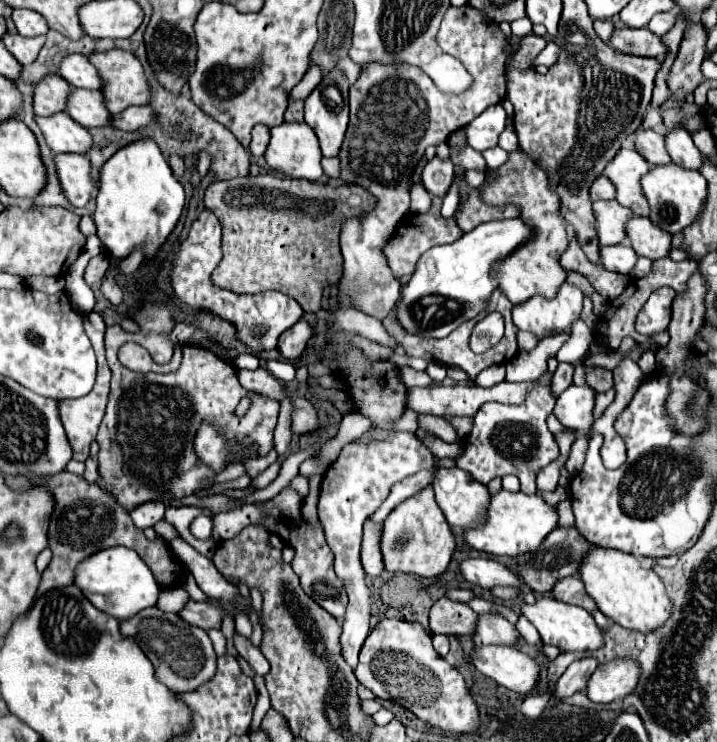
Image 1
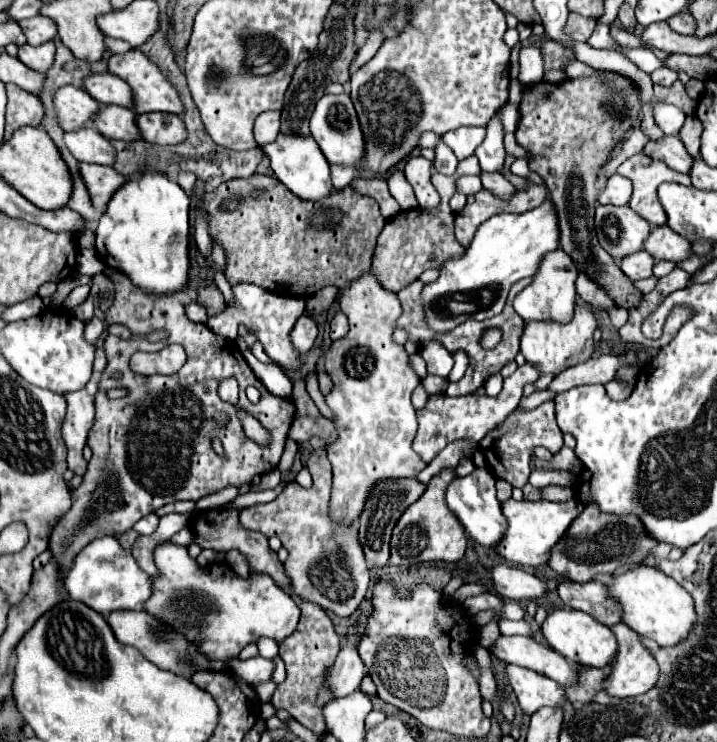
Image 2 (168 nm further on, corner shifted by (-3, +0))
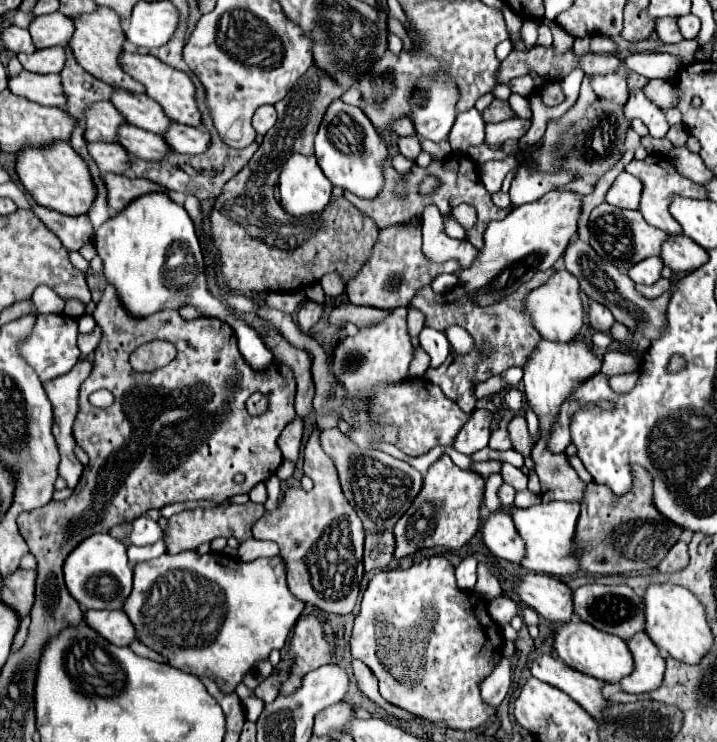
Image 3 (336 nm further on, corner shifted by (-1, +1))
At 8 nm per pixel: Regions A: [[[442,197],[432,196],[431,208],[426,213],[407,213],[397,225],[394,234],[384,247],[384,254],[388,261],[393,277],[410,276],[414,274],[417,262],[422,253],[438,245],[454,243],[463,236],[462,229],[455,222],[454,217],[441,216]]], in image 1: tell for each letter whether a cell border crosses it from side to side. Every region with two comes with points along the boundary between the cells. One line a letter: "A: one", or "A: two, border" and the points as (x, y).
A: one

